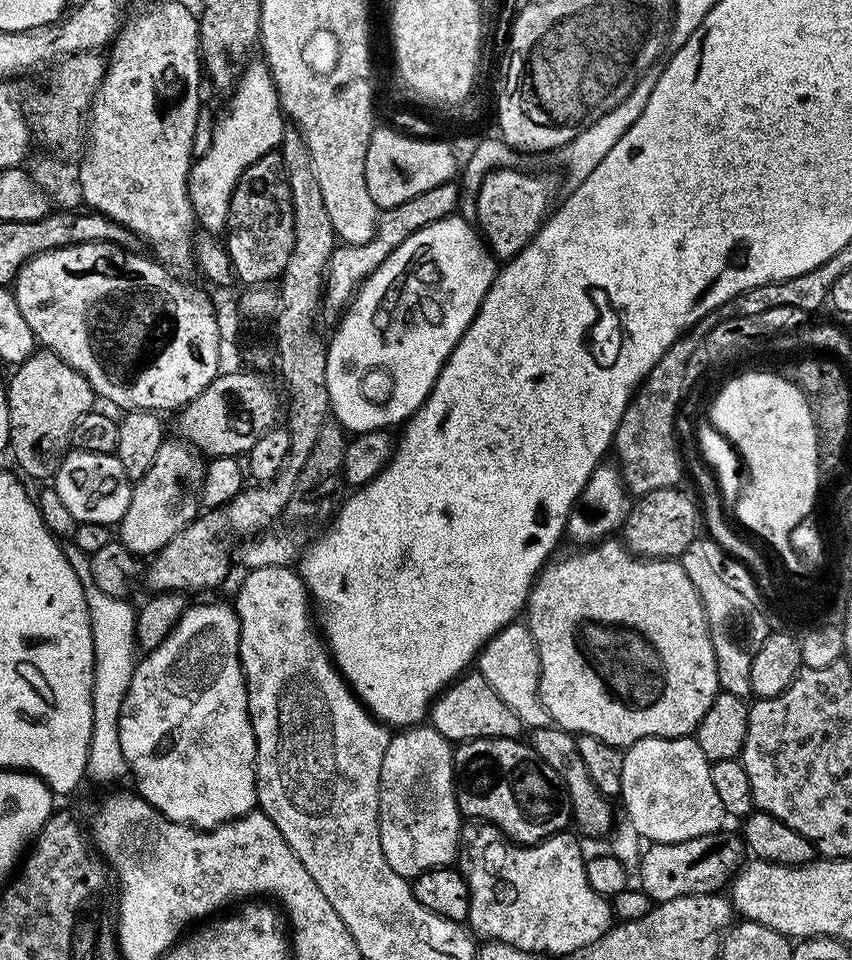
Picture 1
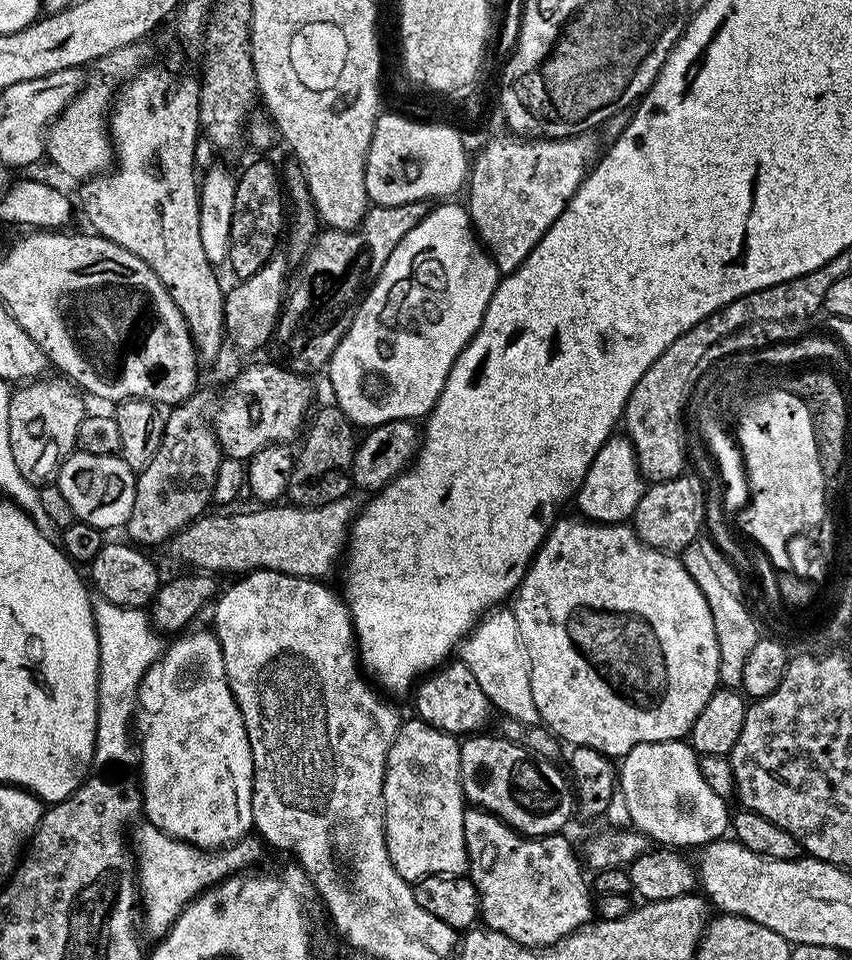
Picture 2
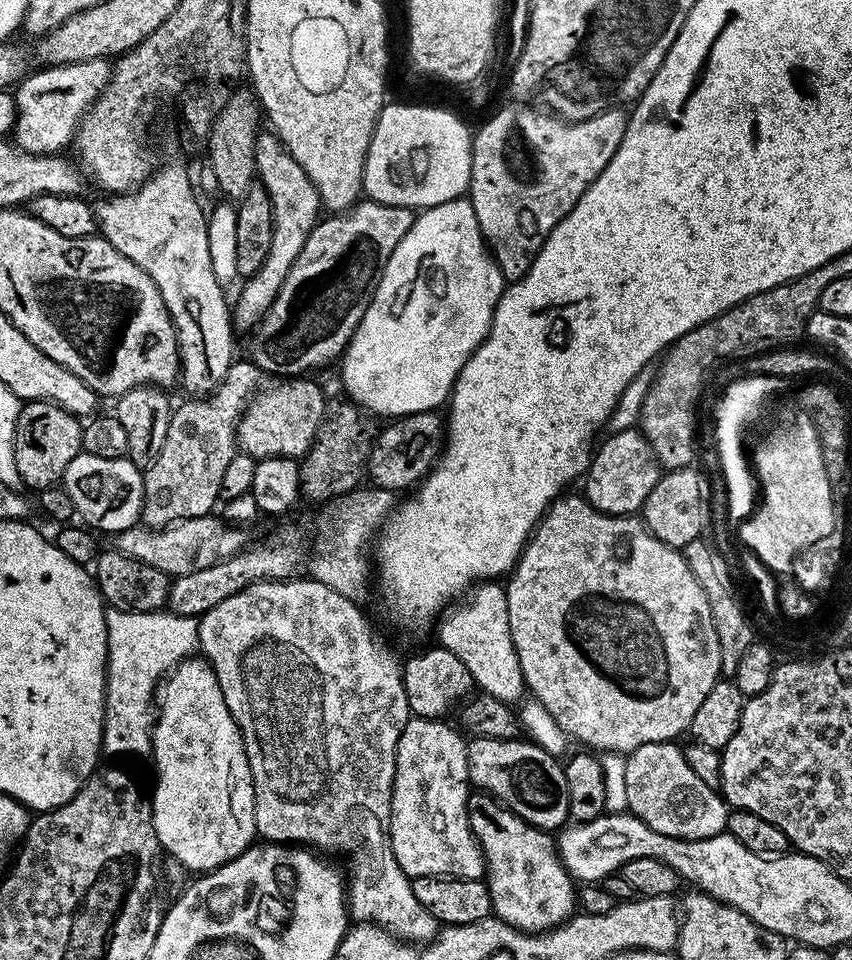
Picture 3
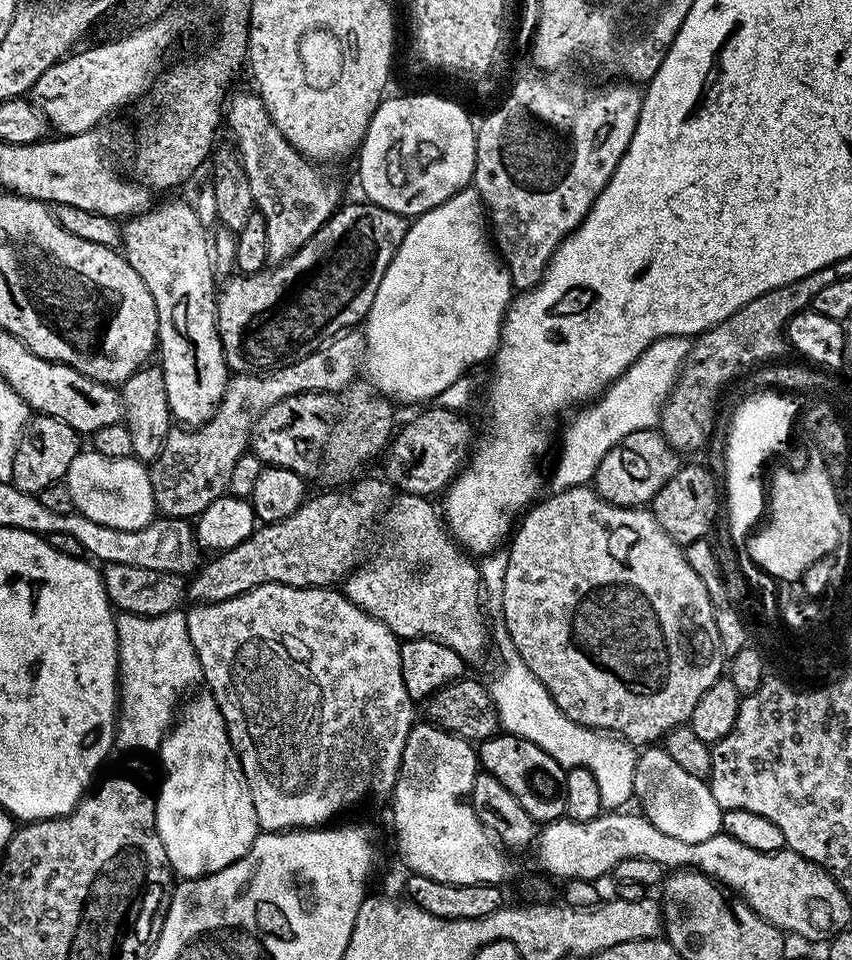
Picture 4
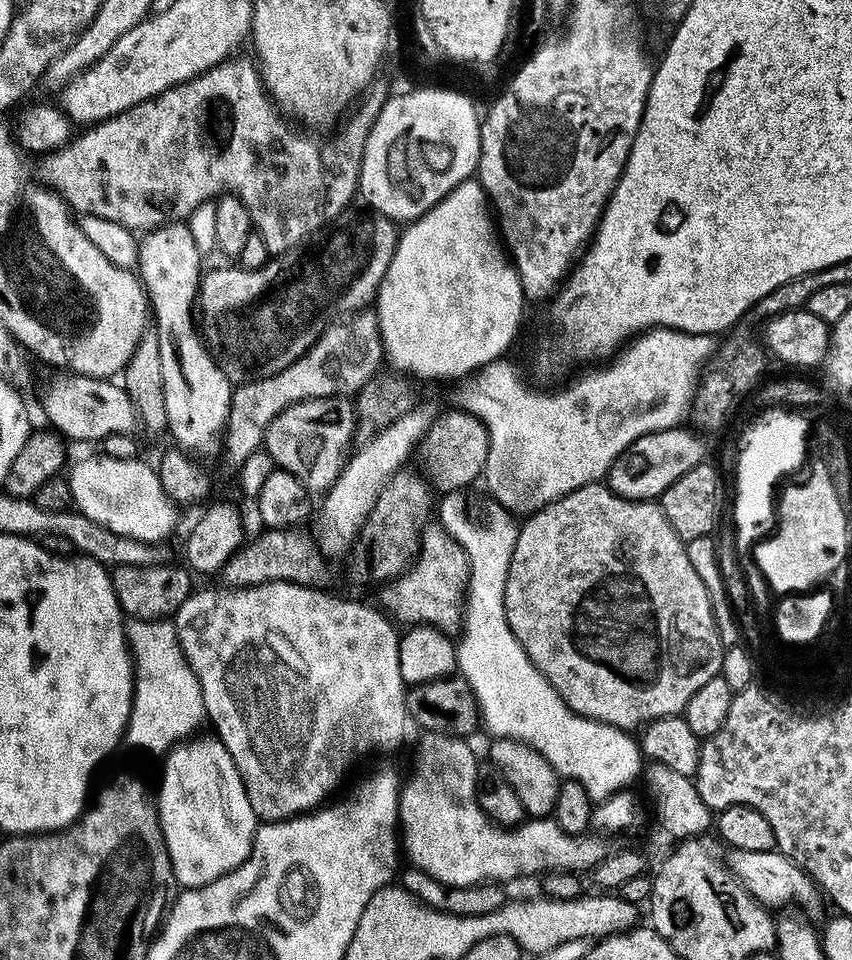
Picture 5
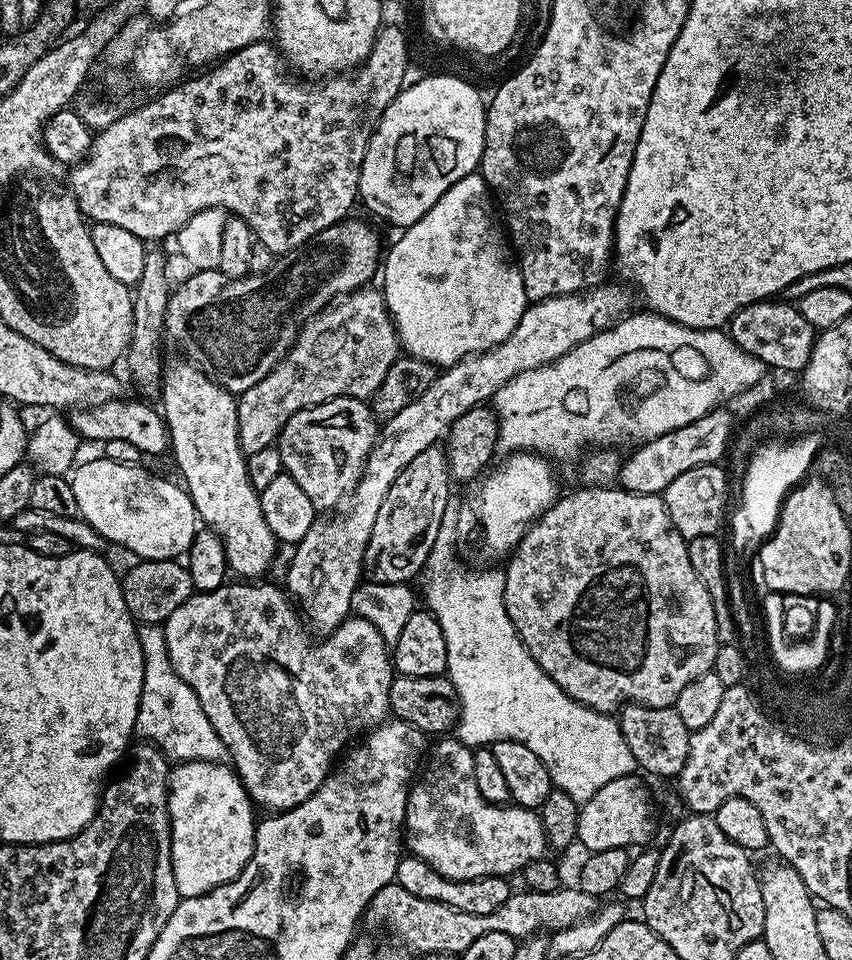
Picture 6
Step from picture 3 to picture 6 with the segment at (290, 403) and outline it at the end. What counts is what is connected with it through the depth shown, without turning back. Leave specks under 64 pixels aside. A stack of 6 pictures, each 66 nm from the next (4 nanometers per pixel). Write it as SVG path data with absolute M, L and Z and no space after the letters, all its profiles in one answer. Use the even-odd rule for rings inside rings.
M339 396L298 410L280 431L278 447L284 471L302 486L310 502L314 502L317 510L332 510L360 480L377 435L378 420L371 407L355 396Z

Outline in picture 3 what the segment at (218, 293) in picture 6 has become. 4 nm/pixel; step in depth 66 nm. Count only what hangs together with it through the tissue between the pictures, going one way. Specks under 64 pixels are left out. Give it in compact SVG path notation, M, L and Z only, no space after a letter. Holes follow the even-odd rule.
M361 199L347 212L329 215L321 219L305 240L301 253L286 275L281 292L266 310L251 333L252 353L250 359L261 373L273 372L276 378L296 378L308 374L311 368L339 361L344 355L348 341L362 322L366 310L376 293L380 274L384 271L390 254L406 238L417 213L411 208L380 204L377 200Z

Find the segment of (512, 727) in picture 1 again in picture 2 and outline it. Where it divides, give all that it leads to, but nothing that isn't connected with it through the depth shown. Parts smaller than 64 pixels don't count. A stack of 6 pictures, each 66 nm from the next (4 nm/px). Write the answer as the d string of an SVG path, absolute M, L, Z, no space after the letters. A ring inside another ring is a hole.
M456 658L451 662L425 675L415 685L416 696L415 715L427 724L432 724L438 730L457 738L467 737L469 734L479 733L488 724L488 719L494 716L492 703L486 698L482 686L478 686L478 678L470 674L470 670L463 660Z

